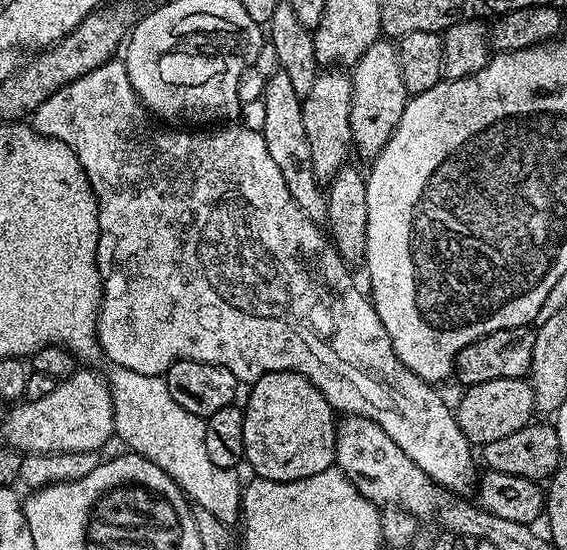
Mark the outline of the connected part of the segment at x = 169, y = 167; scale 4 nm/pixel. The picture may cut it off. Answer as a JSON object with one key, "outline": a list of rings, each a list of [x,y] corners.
{"outline":[[[117,57],[108,59],[103,65],[91,69],[91,73],[51,93],[51,97],[47,97],[47,101],[43,101],[43,105],[39,105],[39,109],[31,116],[31,126],[37,132],[63,141],[72,149],[75,157],[79,157],[79,165],[83,165],[87,181],[97,198],[97,216],[101,230],[97,246],[97,268],[101,274],[97,343],[101,347],[101,355],[109,358],[113,367],[126,367],[144,375],[164,376],[171,365],[184,359],[214,363],[223,369],[231,369],[241,385],[252,385],[259,377],[272,371],[294,371],[307,377],[314,387],[318,387],[334,412],[362,415],[375,421],[375,425],[379,425],[379,429],[383,429],[383,433],[387,433],[387,437],[391,437],[391,441],[395,441],[395,445],[399,445],[399,449],[403,449],[403,453],[407,453],[407,457],[411,457],[411,461],[415,461],[415,465],[419,465],[419,469],[423,469],[427,477],[431,477],[446,491],[460,493],[469,486],[472,488],[475,474],[473,475],[473,455],[469,452],[471,444],[457,424],[454,408],[445,404],[444,397],[437,392],[440,390],[434,384],[423,382],[415,373],[411,373],[411,369],[407,369],[407,365],[403,365],[403,361],[399,361],[391,345],[391,337],[387,337],[387,329],[383,329],[370,296],[362,288],[362,292],[357,288],[352,273],[345,268],[348,267],[346,260],[333,248],[328,234],[318,224],[311,222],[303,209],[295,205],[291,193],[287,193],[287,185],[279,168],[275,166],[271,153],[267,153],[267,141],[261,136],[261,132],[242,125],[213,131],[174,129],[169,125],[152,127],[149,122],[151,116],[135,93],[124,62]]]}

